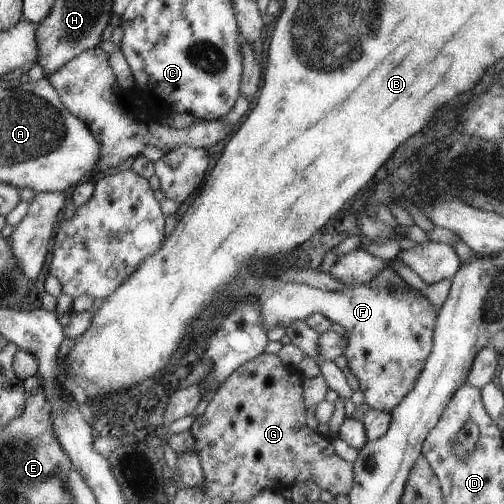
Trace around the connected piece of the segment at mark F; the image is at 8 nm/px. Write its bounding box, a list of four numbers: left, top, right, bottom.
[260,282,438,412]

